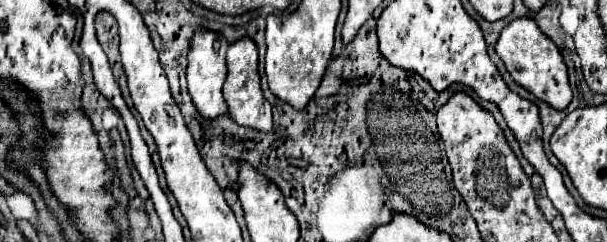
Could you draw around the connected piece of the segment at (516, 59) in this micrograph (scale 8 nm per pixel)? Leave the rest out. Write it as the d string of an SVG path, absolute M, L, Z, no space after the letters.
M518 18L510 22L496 42L496 54L502 58L514 82L532 92L536 98L540 98L556 110L564 110L570 104L572 88L568 82L568 72L562 54L556 48L556 44L536 26L536 22L532 22L530 18Z

